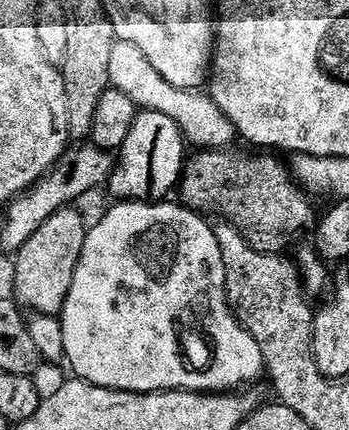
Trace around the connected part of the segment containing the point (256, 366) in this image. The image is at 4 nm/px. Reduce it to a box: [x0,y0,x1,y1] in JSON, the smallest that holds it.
[59,200,266,394]

